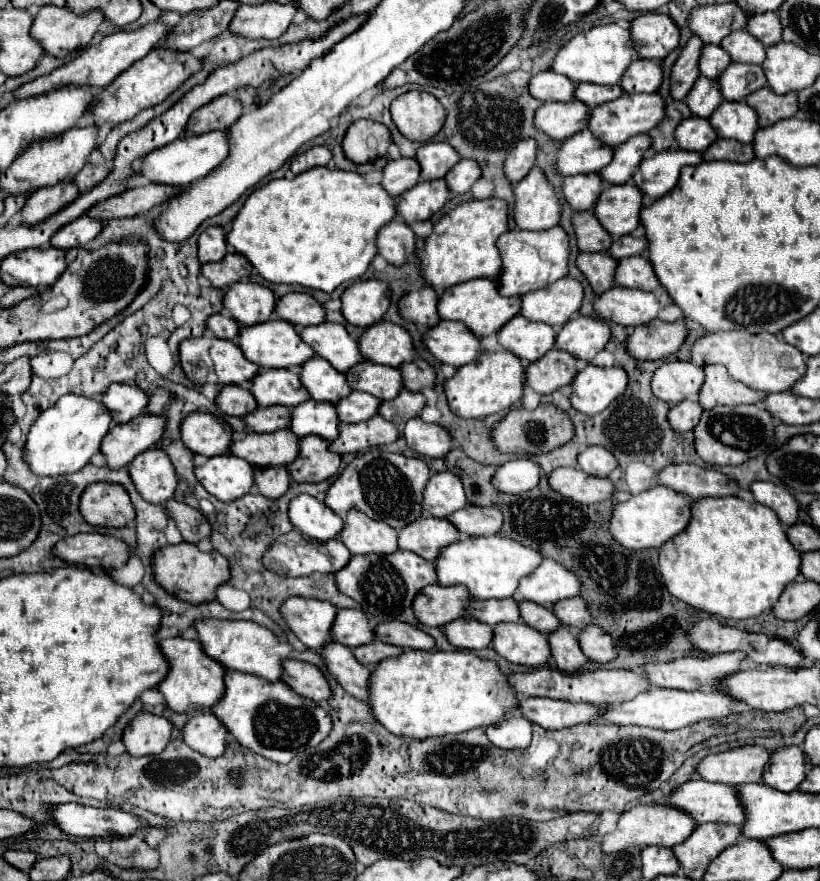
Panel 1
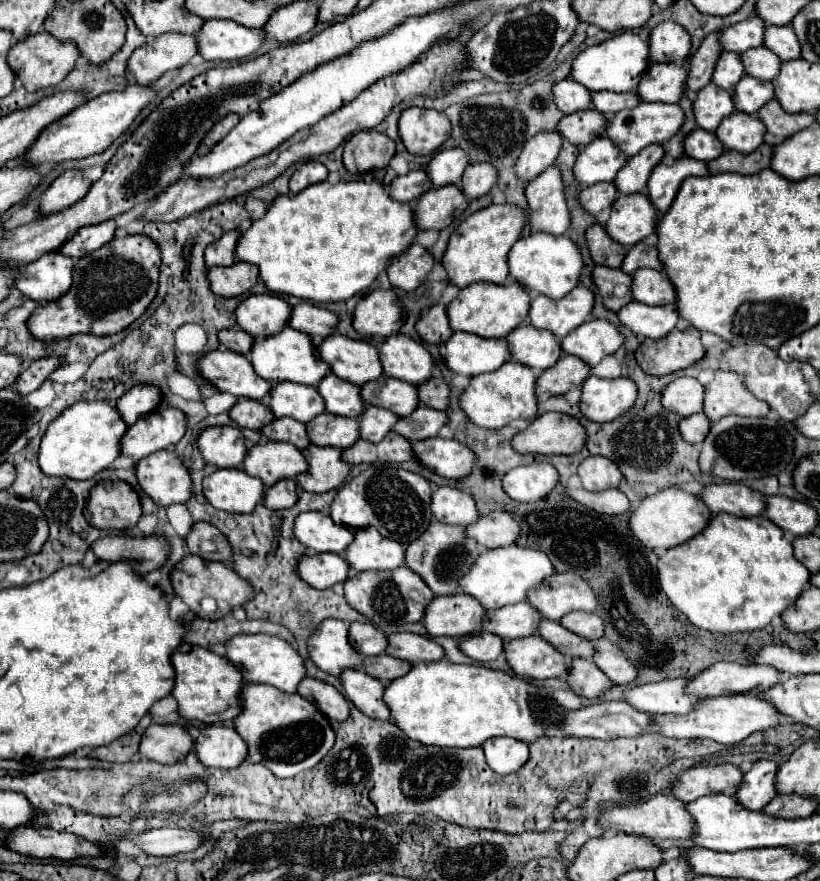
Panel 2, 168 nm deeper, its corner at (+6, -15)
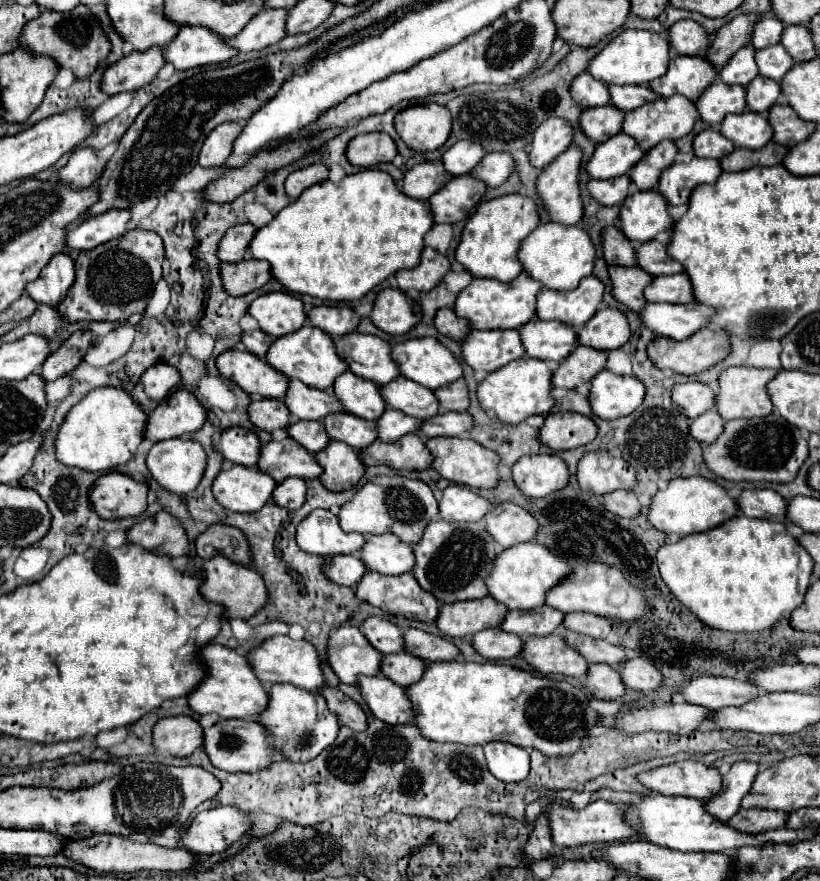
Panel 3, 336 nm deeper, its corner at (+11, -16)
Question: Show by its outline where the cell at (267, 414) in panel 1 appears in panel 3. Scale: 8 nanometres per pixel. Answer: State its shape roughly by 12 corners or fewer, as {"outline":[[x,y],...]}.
{"outline":[[294,422],[286,432],[312,454],[330,442],[322,422]]}

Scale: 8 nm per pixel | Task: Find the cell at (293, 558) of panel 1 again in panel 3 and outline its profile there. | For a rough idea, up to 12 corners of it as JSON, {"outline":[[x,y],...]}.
{"outline":[[358,556],[326,562],[326,576],[340,586],[354,586],[366,574]]}

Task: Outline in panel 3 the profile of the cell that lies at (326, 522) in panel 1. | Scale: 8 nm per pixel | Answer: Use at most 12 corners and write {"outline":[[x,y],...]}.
{"outline":[[318,508],[298,524],[304,552],[332,558],[358,552],[366,538],[344,532]]}

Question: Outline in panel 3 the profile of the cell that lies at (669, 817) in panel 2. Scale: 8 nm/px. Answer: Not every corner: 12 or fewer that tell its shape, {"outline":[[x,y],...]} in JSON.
{"outline":[[550,804],[552,842],[570,848],[624,842],[620,804]]}

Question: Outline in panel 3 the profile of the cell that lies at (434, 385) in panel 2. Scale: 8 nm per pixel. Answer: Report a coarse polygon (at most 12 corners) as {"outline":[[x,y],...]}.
{"outline":[[466,380],[436,390],[440,410],[466,412],[470,406]]}

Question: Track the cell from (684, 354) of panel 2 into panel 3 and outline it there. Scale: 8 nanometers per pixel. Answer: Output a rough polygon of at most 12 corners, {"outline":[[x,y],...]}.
{"outline":[[702,328],[688,340],[656,338],[658,368],[696,376],[730,354],[724,330]]}

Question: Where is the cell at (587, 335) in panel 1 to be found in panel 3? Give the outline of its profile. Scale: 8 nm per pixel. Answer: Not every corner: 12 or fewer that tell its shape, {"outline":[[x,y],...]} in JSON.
{"outline":[[602,308],[578,330],[584,346],[614,350],[630,324],[618,308]]}

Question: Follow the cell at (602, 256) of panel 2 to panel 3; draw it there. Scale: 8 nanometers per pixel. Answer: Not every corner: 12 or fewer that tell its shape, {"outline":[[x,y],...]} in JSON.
{"outline":[[604,228],[610,266],[638,266],[636,248],[618,228]]}

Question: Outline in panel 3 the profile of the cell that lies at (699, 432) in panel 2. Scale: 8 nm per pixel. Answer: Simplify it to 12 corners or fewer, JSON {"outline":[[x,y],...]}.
{"outline":[[714,408],[692,420],[690,434],[712,444],[724,430]]}

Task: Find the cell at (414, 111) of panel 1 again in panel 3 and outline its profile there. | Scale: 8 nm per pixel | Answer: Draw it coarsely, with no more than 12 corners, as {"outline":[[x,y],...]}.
{"outline":[[446,106],[402,110],[394,126],[414,150],[440,148],[452,130]]}

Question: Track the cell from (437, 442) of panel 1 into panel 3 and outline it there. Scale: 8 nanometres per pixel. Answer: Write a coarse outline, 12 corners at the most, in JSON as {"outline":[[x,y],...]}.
{"outline":[[428,438],[432,468],[482,490],[500,480],[500,458],[472,438]]}

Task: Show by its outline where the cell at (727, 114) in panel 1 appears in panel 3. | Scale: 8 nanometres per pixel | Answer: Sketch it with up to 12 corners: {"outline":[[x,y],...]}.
{"outline":[[758,112],[728,114],[720,132],[736,146],[762,148],[772,140]]}

